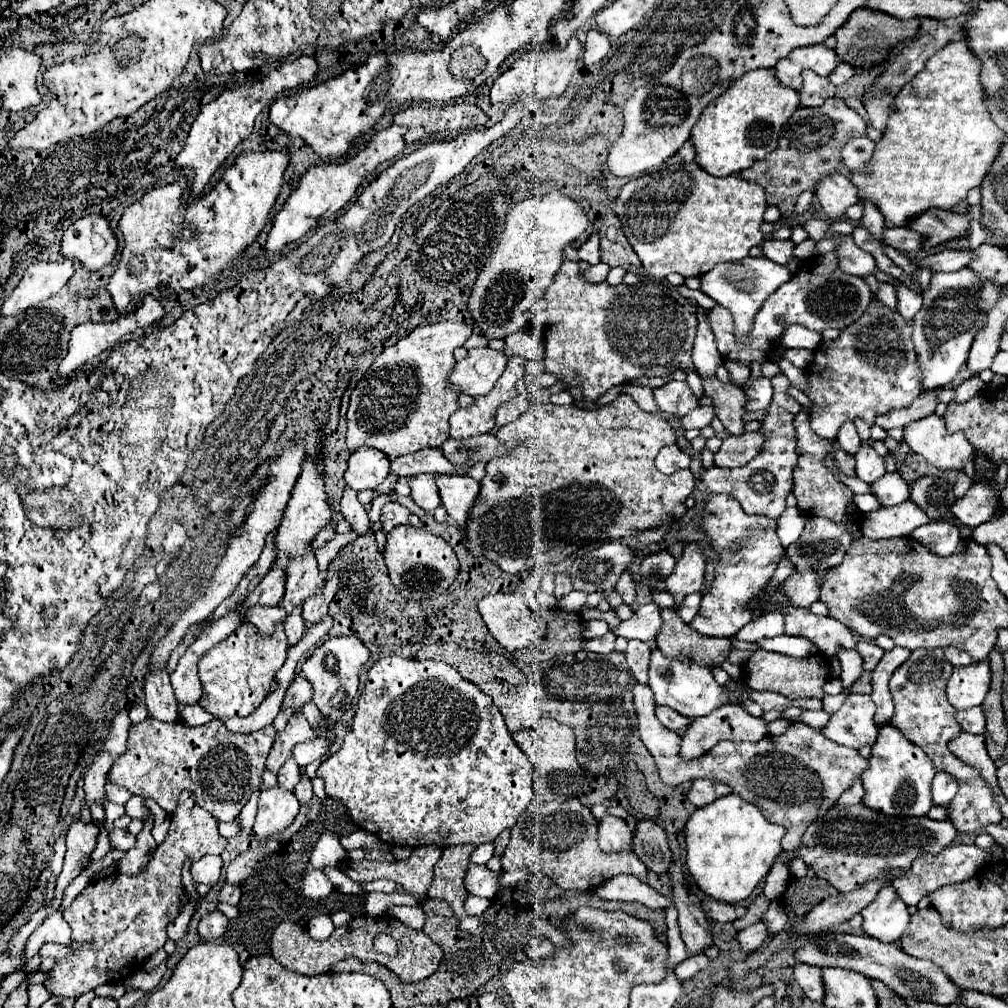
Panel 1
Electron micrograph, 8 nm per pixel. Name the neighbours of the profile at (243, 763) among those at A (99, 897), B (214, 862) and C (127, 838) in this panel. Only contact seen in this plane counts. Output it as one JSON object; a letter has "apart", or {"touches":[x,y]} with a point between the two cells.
{"A":{"touches":[196,803]},"B":"apart","C":"apart"}

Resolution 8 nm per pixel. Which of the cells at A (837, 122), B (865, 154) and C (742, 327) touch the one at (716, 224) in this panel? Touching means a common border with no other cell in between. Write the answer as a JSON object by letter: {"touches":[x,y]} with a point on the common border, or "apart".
{"A":{"touches":[755,184]},"B":"apart","C":{"touches":[723,262]}}

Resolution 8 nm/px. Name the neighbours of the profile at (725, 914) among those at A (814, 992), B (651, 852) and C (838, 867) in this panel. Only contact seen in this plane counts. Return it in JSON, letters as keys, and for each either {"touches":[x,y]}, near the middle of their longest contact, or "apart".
{"A":"apart","B":"apart","C":"apart"}

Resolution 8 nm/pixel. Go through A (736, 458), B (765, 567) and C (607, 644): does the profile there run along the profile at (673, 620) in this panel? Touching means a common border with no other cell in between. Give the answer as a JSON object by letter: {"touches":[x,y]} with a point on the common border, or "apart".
{"A":"apart","B":{"touches":[705,635]},"C":"apart"}

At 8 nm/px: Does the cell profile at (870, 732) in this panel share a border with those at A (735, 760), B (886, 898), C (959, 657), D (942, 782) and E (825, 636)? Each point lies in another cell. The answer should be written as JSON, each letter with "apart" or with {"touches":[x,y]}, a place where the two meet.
{"A":{"touches":[836,742]},"B":"apart","C":"apart","D":"apart","E":"apart"}

